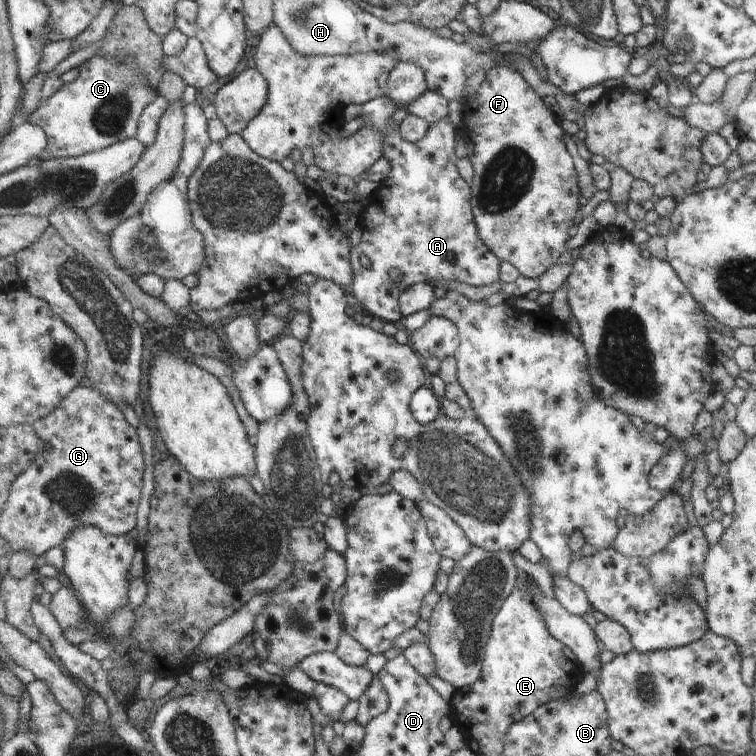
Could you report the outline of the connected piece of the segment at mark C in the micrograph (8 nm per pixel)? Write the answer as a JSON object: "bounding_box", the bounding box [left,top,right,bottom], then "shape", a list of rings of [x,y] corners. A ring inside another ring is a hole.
{"bounding_box":[29,53,158,157],"shape":[[[122,53],[115,61],[112,57],[93,56],[79,66],[79,76],[72,83],[64,83],[55,96],[41,100],[29,117],[34,125],[40,126],[48,136],[47,151],[51,157],[80,157],[97,152],[112,144],[135,139],[138,124],[144,110],[158,97],[157,90],[148,83],[144,70],[136,64],[135,57]]]}

